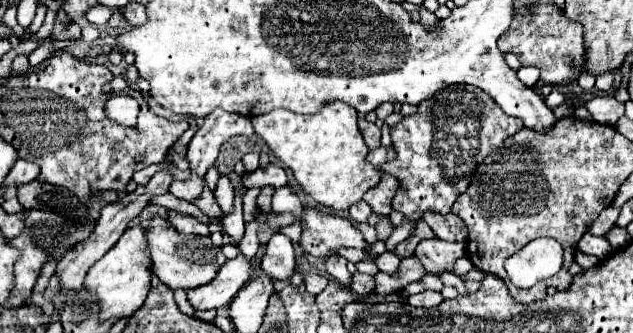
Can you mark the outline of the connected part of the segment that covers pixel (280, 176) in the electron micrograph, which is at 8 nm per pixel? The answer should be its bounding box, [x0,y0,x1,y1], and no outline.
[244,164,288,188]

